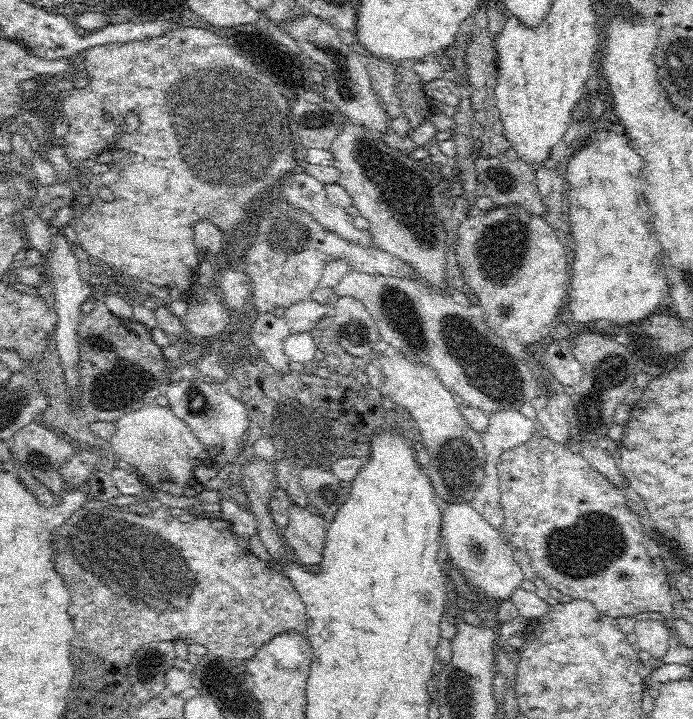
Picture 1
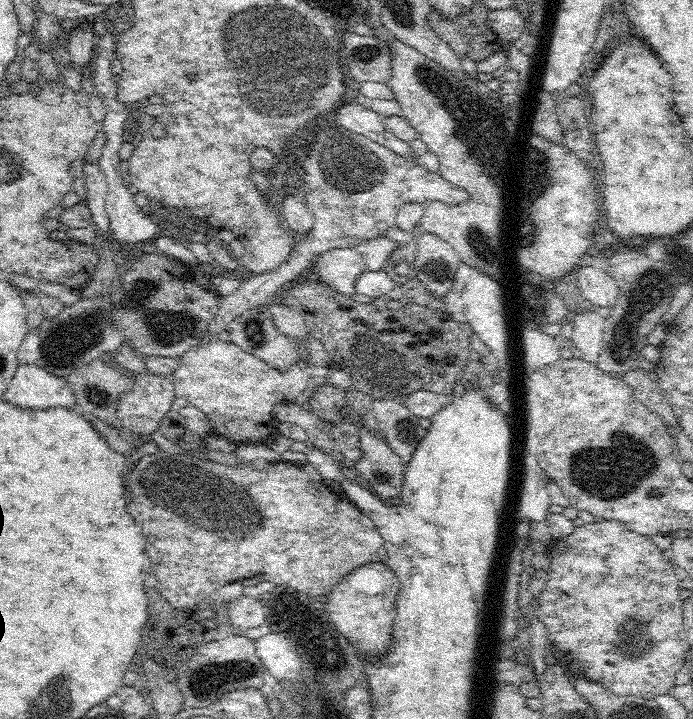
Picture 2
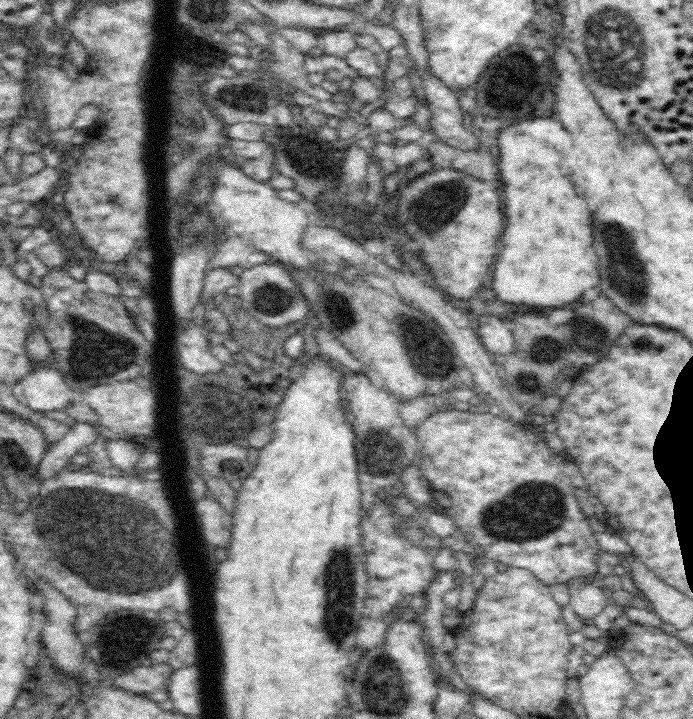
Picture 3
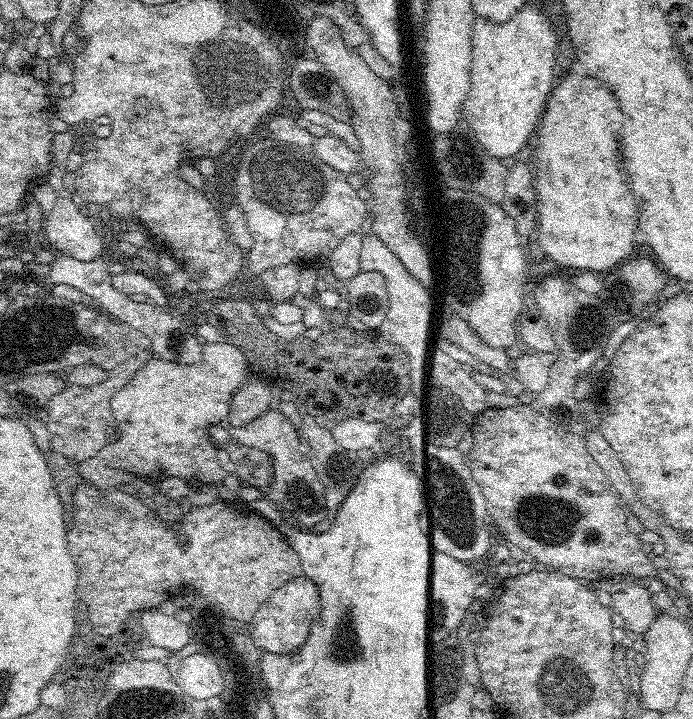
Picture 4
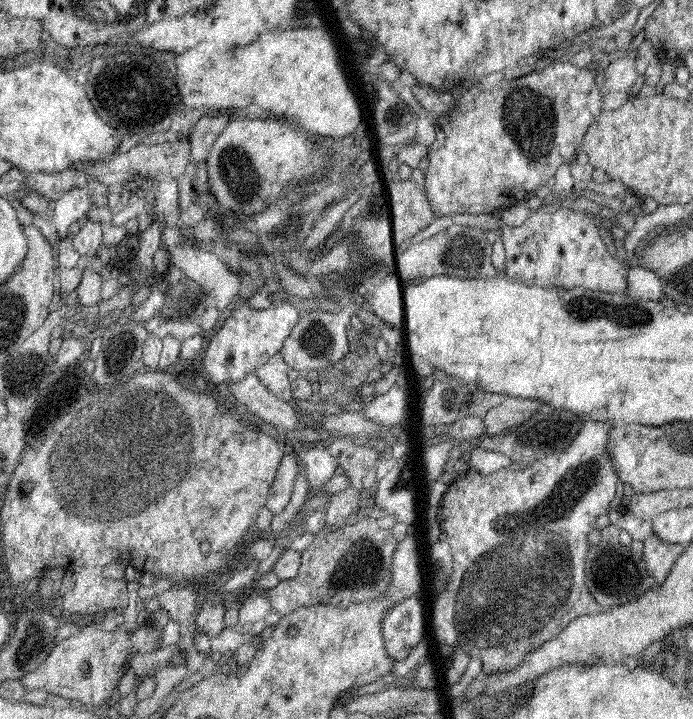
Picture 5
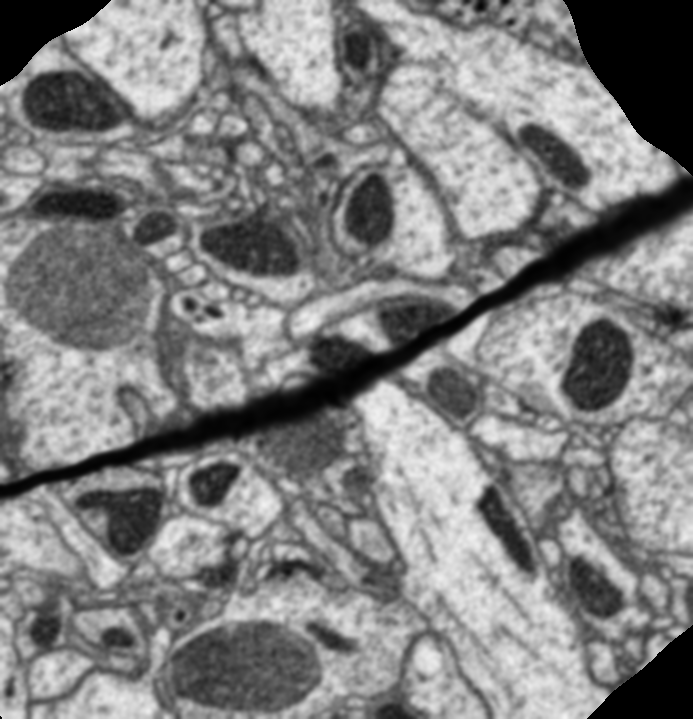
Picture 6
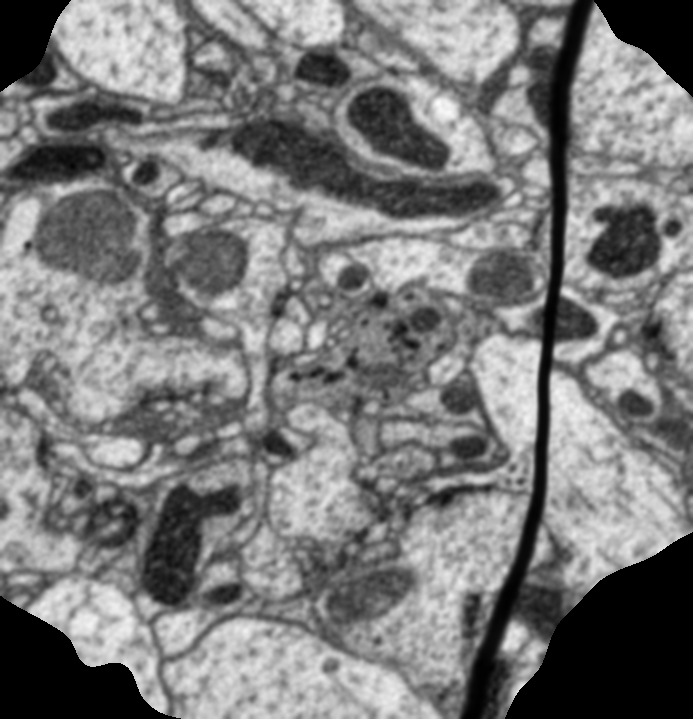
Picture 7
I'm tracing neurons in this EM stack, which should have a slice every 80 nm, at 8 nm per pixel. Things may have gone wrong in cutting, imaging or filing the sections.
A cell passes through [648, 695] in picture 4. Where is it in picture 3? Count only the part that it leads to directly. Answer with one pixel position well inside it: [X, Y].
[602, 688]

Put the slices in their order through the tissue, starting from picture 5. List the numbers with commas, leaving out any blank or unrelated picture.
5, 3, 6, 1, 2, 7, 4

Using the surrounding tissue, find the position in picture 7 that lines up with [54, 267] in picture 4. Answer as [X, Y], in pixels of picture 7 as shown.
[134, 483]

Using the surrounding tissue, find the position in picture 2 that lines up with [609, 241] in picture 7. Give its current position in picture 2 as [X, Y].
[602, 459]

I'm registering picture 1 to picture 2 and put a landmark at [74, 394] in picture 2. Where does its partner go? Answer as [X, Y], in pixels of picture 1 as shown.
[20, 455]

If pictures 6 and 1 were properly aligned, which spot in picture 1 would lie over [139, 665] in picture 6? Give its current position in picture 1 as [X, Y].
[41, 499]

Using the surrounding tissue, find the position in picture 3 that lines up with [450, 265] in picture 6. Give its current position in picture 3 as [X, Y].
[475, 304]

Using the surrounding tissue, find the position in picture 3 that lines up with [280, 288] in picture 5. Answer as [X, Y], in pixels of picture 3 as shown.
[325, 254]

